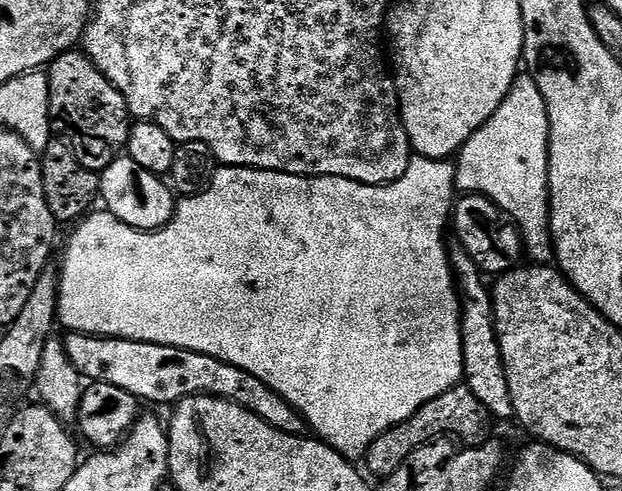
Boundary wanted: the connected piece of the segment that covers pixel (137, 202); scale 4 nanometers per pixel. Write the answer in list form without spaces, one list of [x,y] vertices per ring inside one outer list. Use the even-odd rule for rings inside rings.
[[[117,156],[99,171],[100,176],[100,198],[105,202],[107,213],[112,214],[122,224],[133,226],[135,230],[160,230],[172,219],[172,214],[176,210],[178,201],[171,185],[161,175],[151,174],[135,162],[133,158],[127,156]]]

